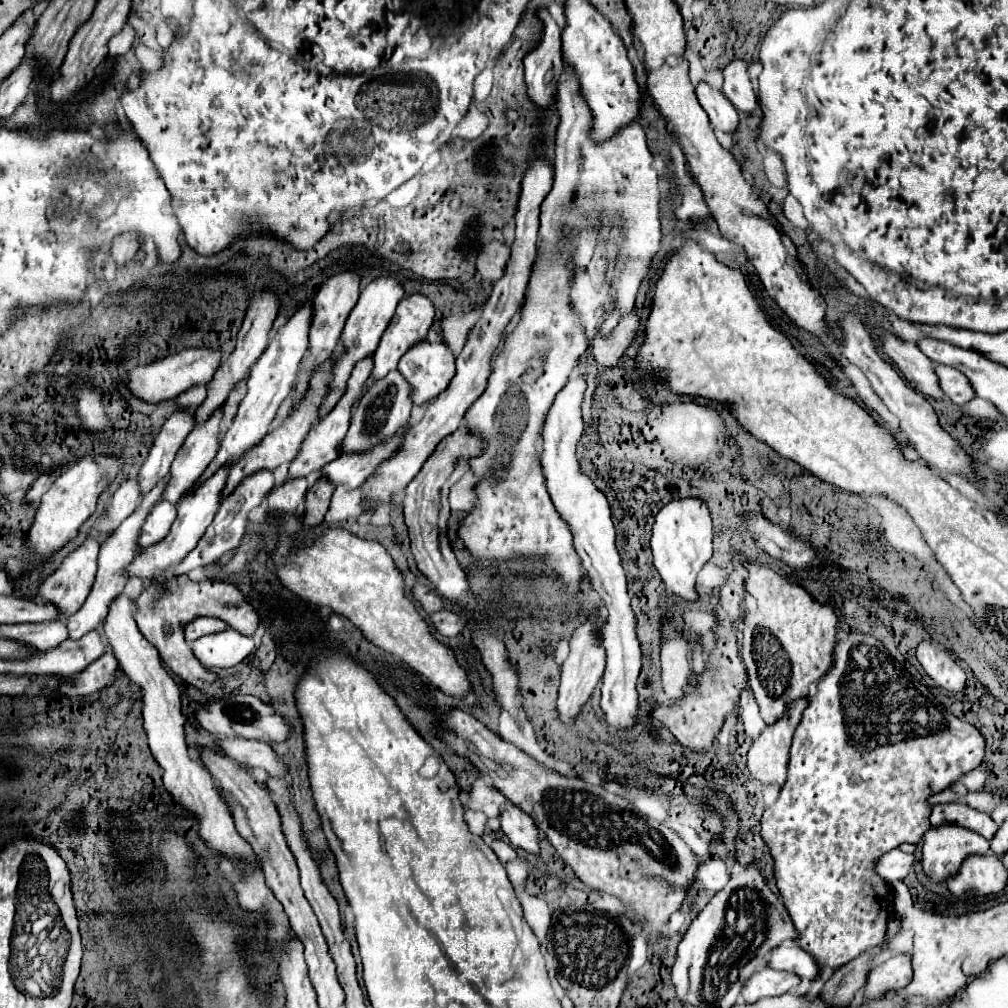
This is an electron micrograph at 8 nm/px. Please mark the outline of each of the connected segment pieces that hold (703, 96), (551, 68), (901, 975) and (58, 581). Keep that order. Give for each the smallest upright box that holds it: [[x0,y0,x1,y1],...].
[[695,80,739,132],[523,8,563,106],[865,954,913,1000],[37,536,99,622]]

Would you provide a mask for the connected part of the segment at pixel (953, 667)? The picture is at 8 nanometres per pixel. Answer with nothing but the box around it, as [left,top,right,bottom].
[917,642,965,692]

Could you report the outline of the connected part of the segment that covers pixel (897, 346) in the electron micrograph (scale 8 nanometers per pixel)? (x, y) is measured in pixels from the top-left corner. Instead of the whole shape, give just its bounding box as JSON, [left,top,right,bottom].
[883,334,945,400]

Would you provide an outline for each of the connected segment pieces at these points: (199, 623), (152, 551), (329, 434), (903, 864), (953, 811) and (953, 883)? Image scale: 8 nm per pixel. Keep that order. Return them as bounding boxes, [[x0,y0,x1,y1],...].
[[185,618,227,642],[127,462,231,582],[289,358,371,478],[875,848,913,882],[931,802,997,840],[947,854,1007,896]]

